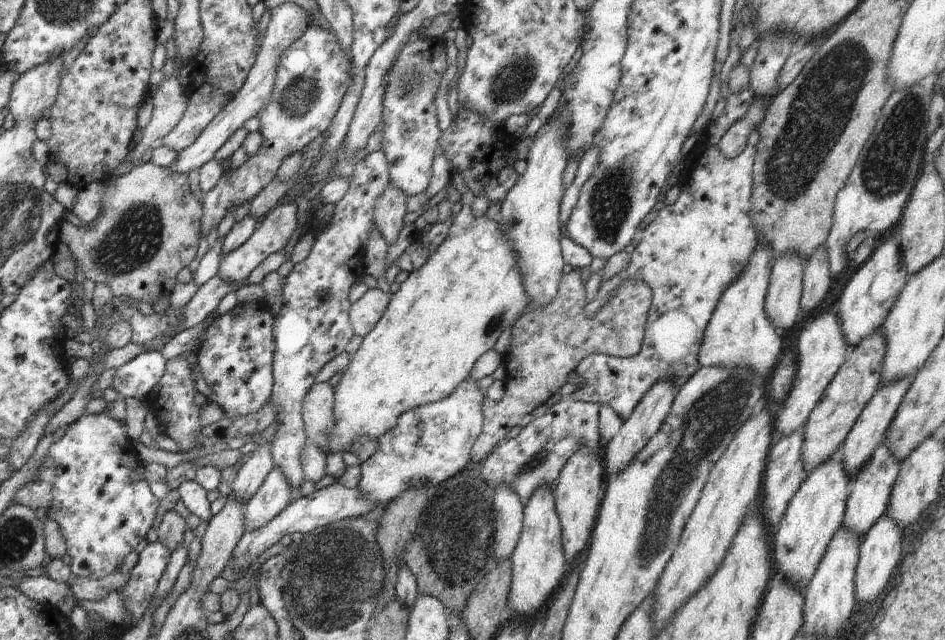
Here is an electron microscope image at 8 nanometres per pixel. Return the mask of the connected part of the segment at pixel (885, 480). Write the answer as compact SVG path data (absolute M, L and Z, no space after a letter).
M882 442L874 450L872 458L864 462L864 466L856 474L856 478L851 481L850 493L846 500L846 510L843 516L843 525L846 530L849 530L858 538L858 542L862 542L864 536L870 532L870 528L874 526L880 516L887 514L890 494L896 482L900 465L901 462L894 458L894 454L888 450L886 443Z

